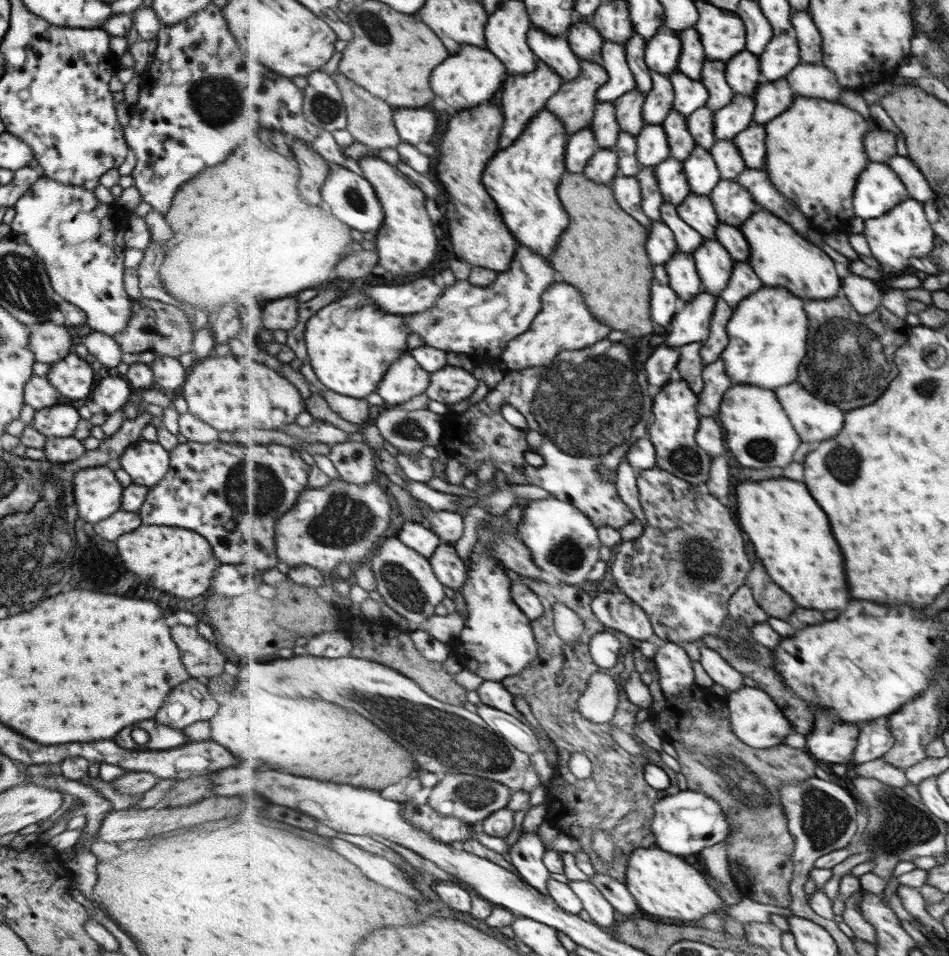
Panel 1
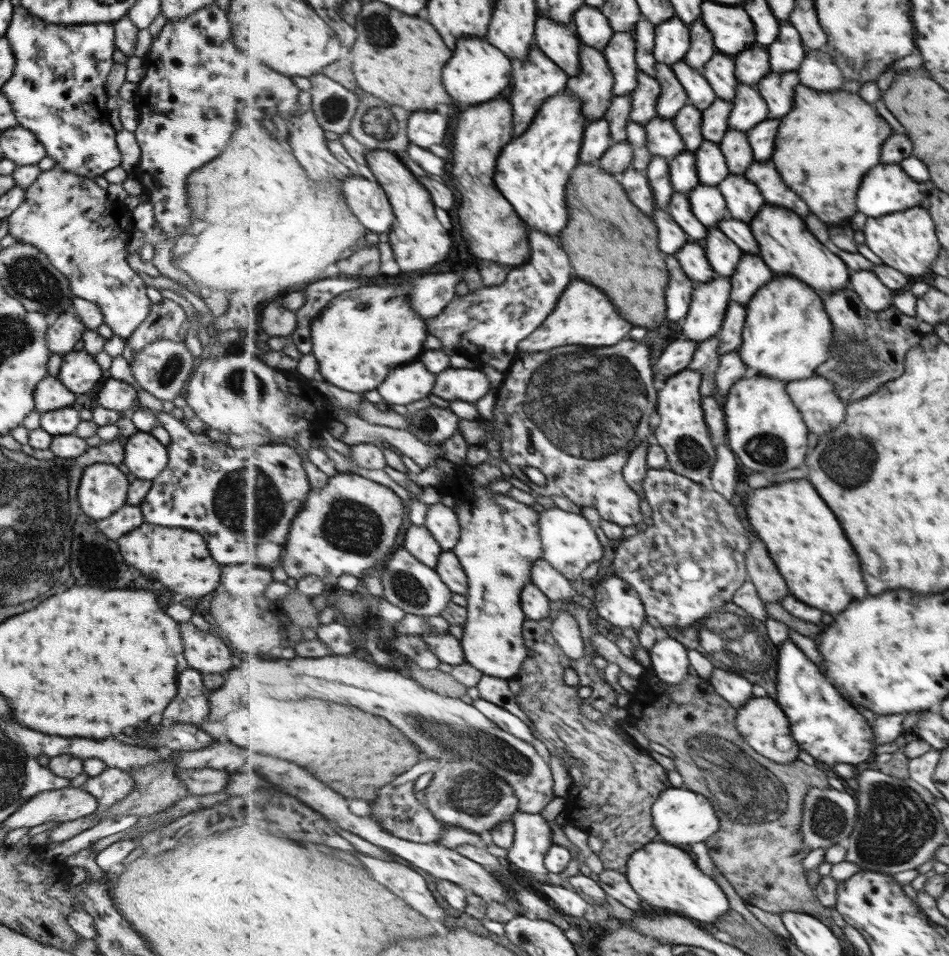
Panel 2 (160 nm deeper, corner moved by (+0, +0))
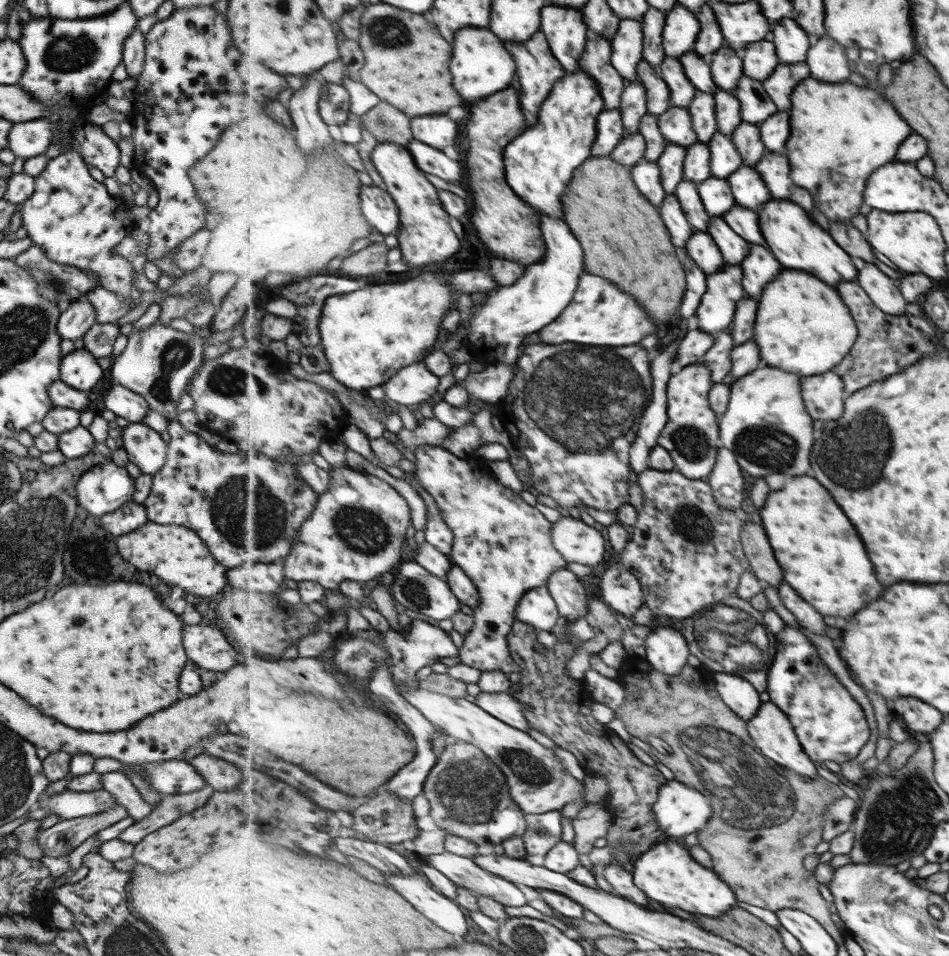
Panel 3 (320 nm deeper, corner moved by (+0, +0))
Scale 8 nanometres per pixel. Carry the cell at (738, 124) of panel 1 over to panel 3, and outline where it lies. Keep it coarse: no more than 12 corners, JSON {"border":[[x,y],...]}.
{"border":[[744,74],[734,94],[745,122],[779,110],[762,80]]}

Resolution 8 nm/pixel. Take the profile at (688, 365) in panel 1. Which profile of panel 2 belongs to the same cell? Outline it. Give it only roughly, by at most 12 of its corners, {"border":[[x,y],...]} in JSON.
{"border":[[719,336],[701,342],[689,369],[704,377],[704,397],[716,389]]}

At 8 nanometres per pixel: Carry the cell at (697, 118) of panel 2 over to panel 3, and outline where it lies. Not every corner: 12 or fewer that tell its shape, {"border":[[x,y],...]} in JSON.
{"border":[[698,90],[688,109],[699,142],[719,126],[715,96]]}

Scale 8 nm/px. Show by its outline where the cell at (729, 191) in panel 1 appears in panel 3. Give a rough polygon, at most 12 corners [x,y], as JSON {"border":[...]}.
{"border":[[761,173],[727,178],[737,204],[753,212],[773,200]]}

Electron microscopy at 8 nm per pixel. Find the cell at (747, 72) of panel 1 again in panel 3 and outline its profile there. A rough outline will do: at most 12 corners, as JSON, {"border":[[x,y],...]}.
{"border":[[767,39],[742,52],[744,74],[763,82],[782,63]]}

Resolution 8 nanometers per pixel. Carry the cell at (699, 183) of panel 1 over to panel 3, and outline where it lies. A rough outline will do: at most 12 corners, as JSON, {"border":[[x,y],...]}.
{"border":[[718,130],[711,147],[713,177],[727,179],[744,166],[732,137]]}

